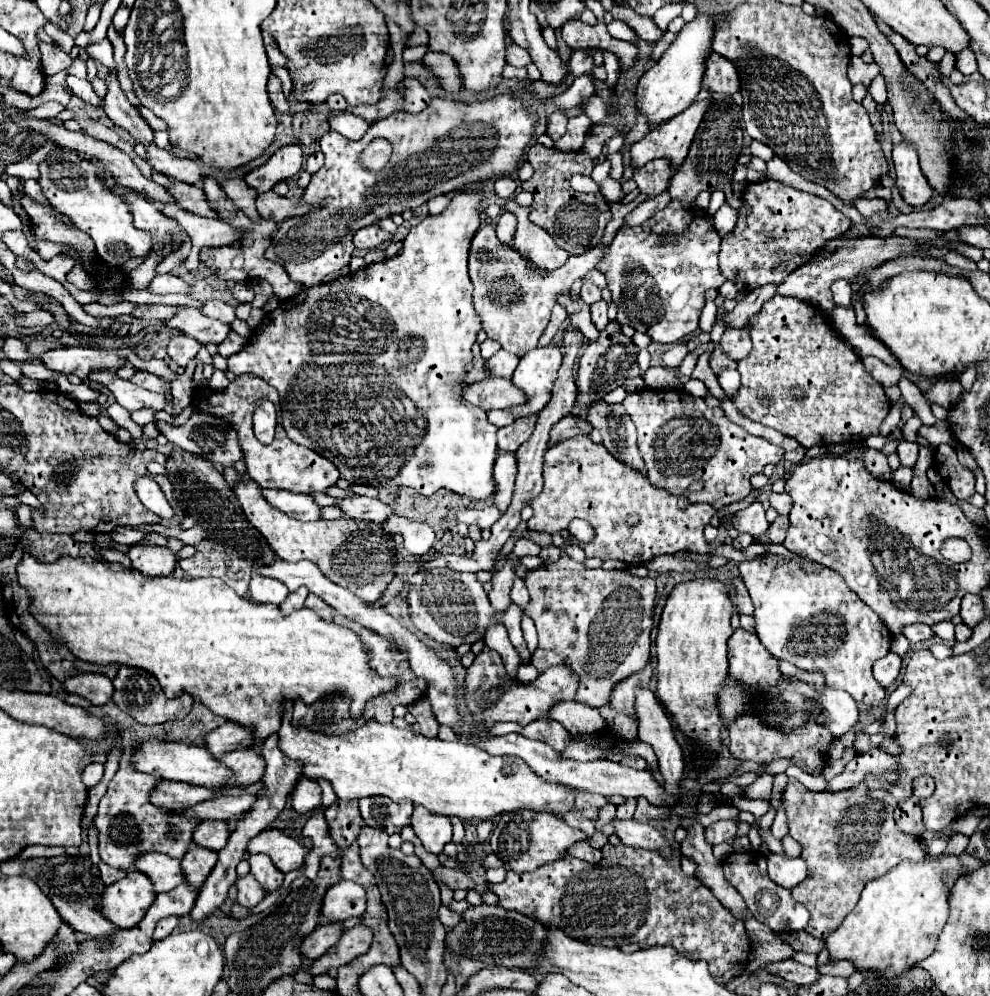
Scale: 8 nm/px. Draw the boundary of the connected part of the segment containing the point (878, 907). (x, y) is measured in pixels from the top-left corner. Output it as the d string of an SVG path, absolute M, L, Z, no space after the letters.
M957 855L941 857L933 861L927 857L921 863L901 861L897 867L887 871L885 875L869 881L861 893L861 899L853 911L845 917L845 921L825 939L825 947L829 951L831 963L847 959L855 965L857 971L873 971L881 979L895 979L907 973L917 961L929 957L933 953L935 941L947 921L947 889L941 881L941 873L945 871L961 871L961 863Z

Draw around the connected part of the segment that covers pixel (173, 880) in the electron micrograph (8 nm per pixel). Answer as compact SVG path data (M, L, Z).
M149 851L145 855L139 855L135 859L135 869L149 877L155 893L171 891L173 887L177 887L185 881L179 861L169 855L161 855L157 851Z

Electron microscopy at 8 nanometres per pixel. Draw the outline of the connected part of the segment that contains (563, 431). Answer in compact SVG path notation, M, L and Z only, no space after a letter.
M567 415L563 417L559 423L553 425L551 429L551 437L549 437L549 447L563 441L563 439L571 439L575 435L581 435L581 433L591 433L593 427L585 421L585 419L579 419L579 417L573 417L573 415Z

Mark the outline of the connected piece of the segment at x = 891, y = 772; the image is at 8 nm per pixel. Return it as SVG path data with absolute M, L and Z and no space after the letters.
M871 749L863 755L855 755L845 767L841 775L837 775L833 781L829 781L831 791L845 791L857 787L867 777L879 777L881 781L895 783L899 775L899 763L881 749Z

